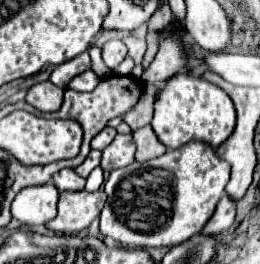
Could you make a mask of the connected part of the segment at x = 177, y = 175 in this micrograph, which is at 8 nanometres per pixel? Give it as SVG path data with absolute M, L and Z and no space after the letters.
M186 143L186 147L166 151L164 155L148 161L134 161L128 167L110 171L110 177L104 185L106 205L100 215L100 231L114 239L122 247L174 247L176 243L184 243L196 233L202 231L206 221L212 217L216 203L224 195L224 187L230 179L230 165L216 157L212 147L206 143Z

